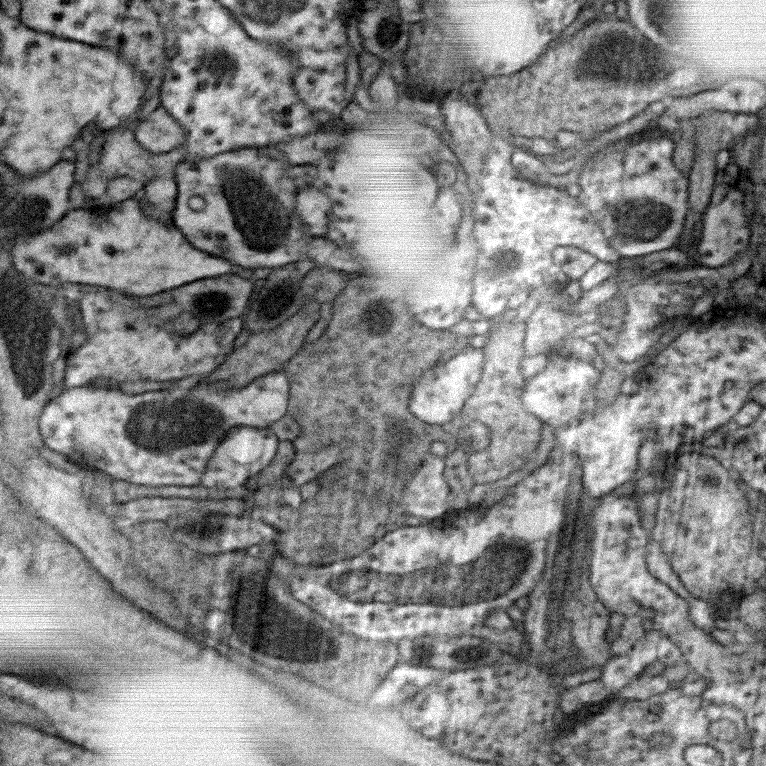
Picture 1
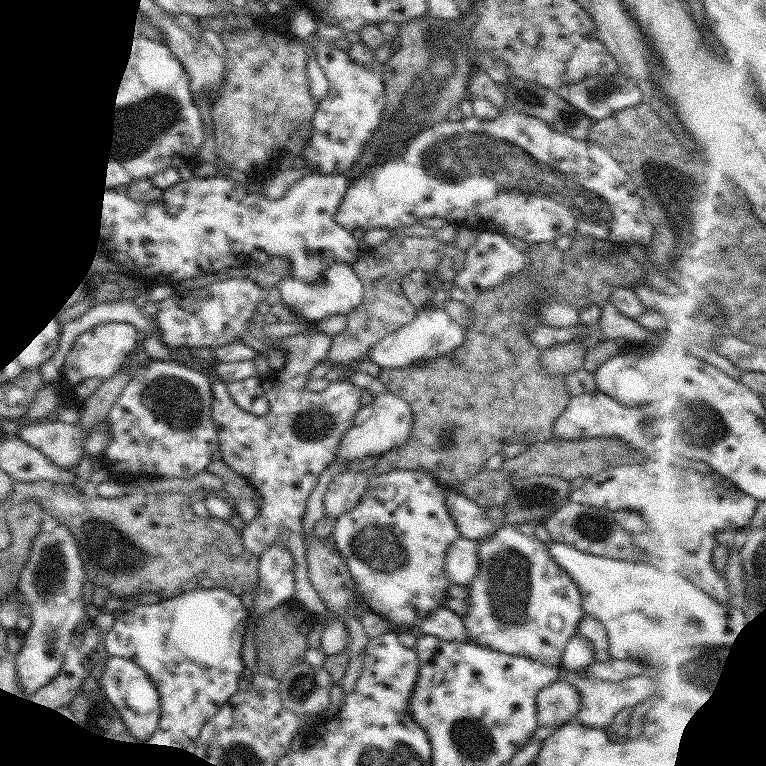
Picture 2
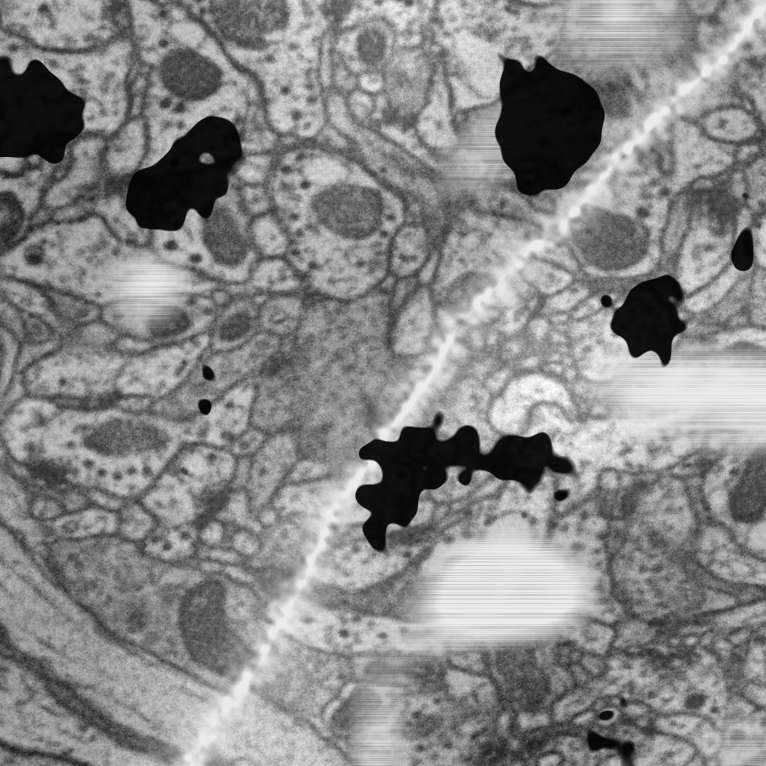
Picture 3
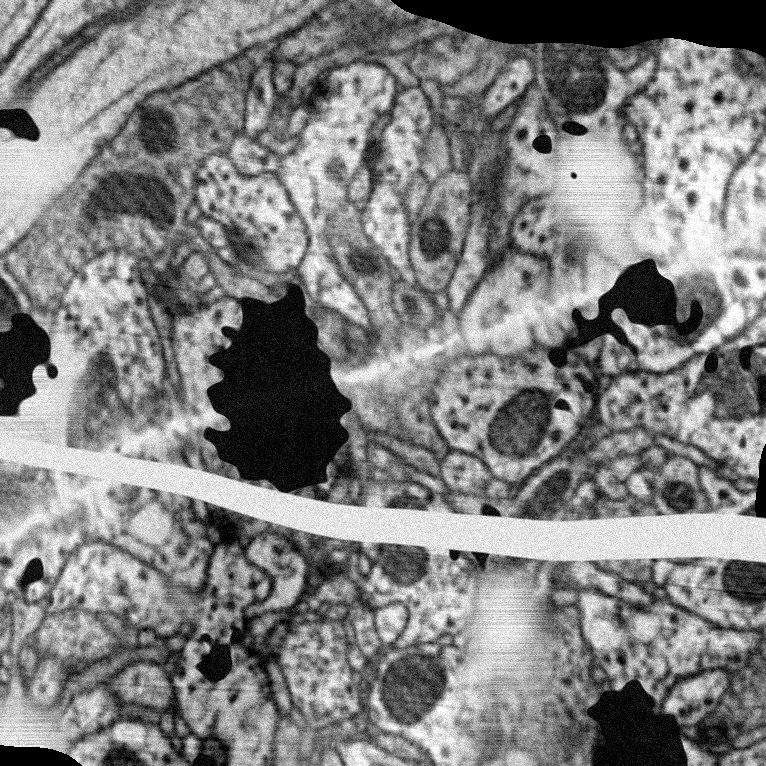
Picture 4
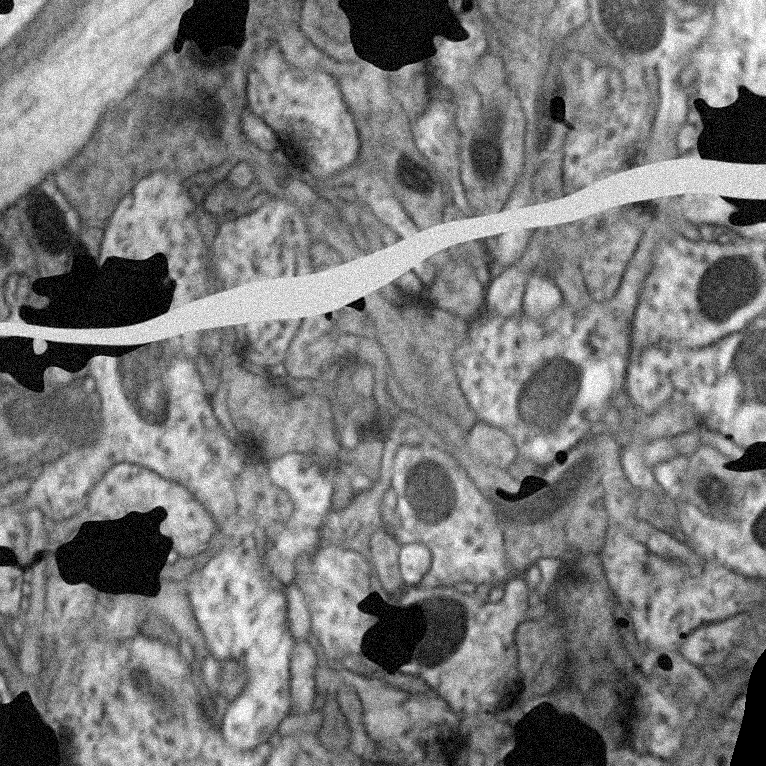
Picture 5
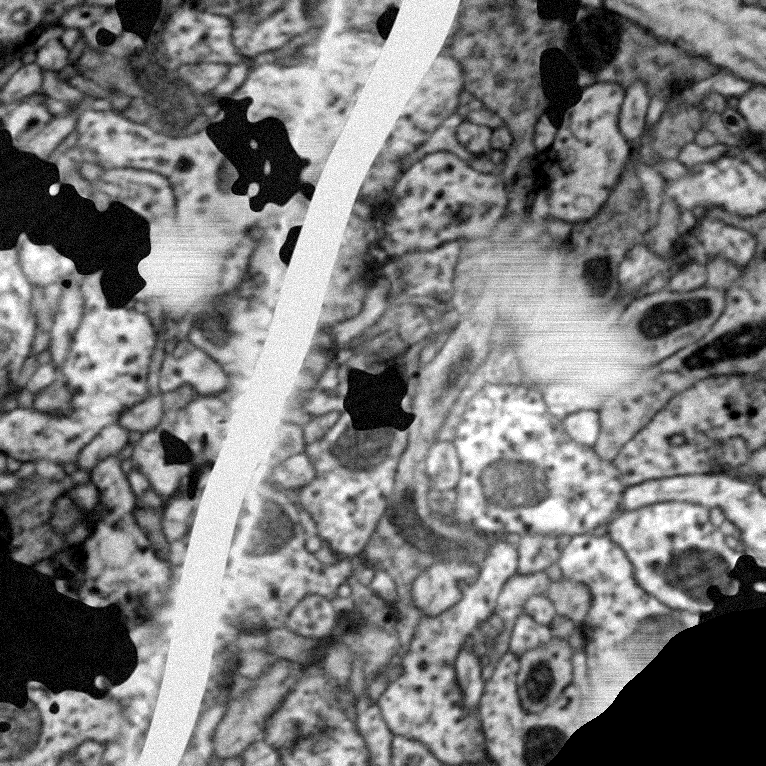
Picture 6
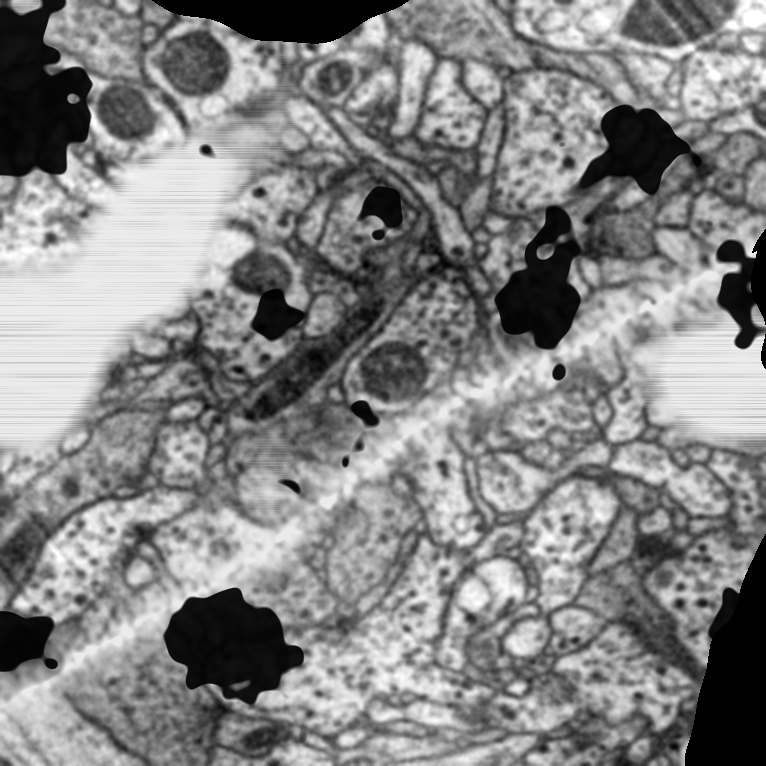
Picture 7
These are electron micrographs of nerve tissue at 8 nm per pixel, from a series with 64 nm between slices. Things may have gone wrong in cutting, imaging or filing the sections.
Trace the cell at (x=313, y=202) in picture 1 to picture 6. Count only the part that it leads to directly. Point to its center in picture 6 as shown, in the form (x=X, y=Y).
(x=582, y=426)

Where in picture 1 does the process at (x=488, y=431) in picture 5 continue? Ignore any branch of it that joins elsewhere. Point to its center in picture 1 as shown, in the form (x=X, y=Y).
(x=447, y=214)

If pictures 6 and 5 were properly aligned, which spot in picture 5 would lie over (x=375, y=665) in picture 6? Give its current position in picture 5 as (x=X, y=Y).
(x=607, y=621)

